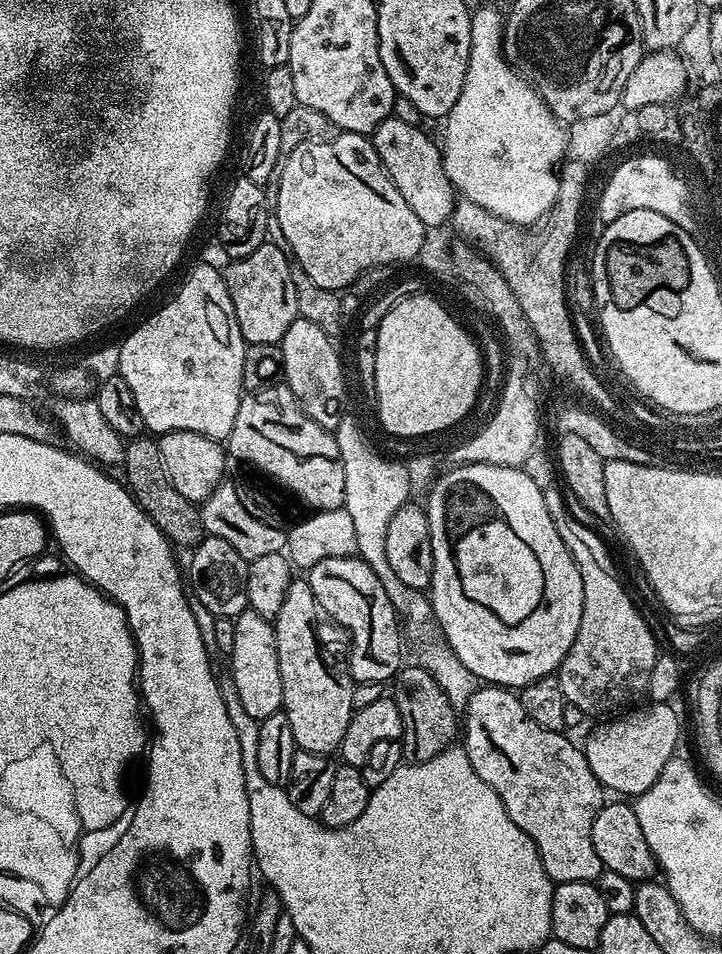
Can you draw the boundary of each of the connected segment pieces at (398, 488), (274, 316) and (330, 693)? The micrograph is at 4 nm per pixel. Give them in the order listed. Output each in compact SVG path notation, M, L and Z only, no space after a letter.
M351 414L340 417L340 424L334 429L334 435L338 442L340 461L346 474L346 490L344 491L344 508L354 521L354 531L358 533L358 546L356 551L360 559L365 560L378 574L378 582L382 582L386 590L386 598L394 606L397 617L402 625L403 631L412 639L416 647L415 663L424 668L445 690L452 688L468 688L472 690L477 687L476 675L454 654L452 647L446 642L443 632L440 631L440 623L432 609L432 601L421 589L406 586L406 582L398 579L390 562L386 562L386 530L390 527L390 518L401 506L409 503L412 492L412 476L404 464L396 460L387 460L380 452L375 452L370 445L364 441L360 428Z
M263 242L260 252L246 260L233 260L225 270L224 282L230 294L232 314L238 322L245 345L275 344L283 340L286 330L300 316L294 278L290 278L293 261L289 253L271 242Z
M293 579L286 590L286 598L282 601L282 610L274 617L276 629L276 649L278 650L278 670L282 670L282 698L284 706L282 711L290 720L291 733L297 749L302 752L313 752L323 756L335 753L342 742L342 734L346 734L346 726L350 726L353 714L351 679L339 680L332 676L326 661L320 657L320 644L316 641L316 616L318 609L314 590L310 590L307 579Z

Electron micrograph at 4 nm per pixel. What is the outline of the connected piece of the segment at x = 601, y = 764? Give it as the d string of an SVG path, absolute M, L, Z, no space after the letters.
M648 702L645 708L633 707L615 718L600 722L605 724L598 725L582 740L584 757L590 770L594 770L594 778L598 778L609 793L621 792L624 795L621 797L635 798L658 782L666 762L678 752L680 716L672 706L668 702Z

